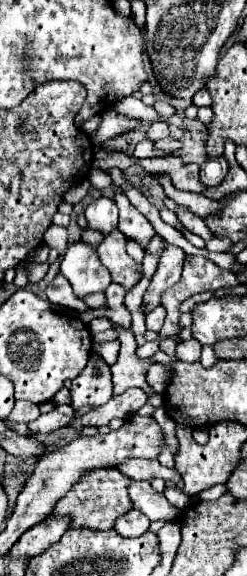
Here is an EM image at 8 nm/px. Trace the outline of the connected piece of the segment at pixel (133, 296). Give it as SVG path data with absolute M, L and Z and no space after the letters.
M143 278L139 280L139 284L127 294L127 298L125 298L125 306L131 310L131 312L135 312L135 310L139 310L139 306L141 306L141 300L143 300L143 294L147 292L147 286L149 286L149 282L145 282Z

